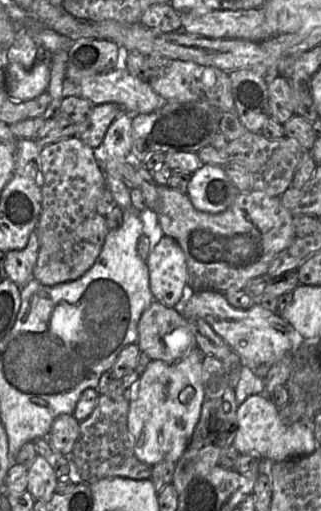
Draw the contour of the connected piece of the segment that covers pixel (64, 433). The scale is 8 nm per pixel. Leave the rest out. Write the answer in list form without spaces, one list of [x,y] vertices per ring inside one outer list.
[[[62,414],[54,420],[47,440],[57,455],[70,456],[79,432],[80,422],[74,415]]]

